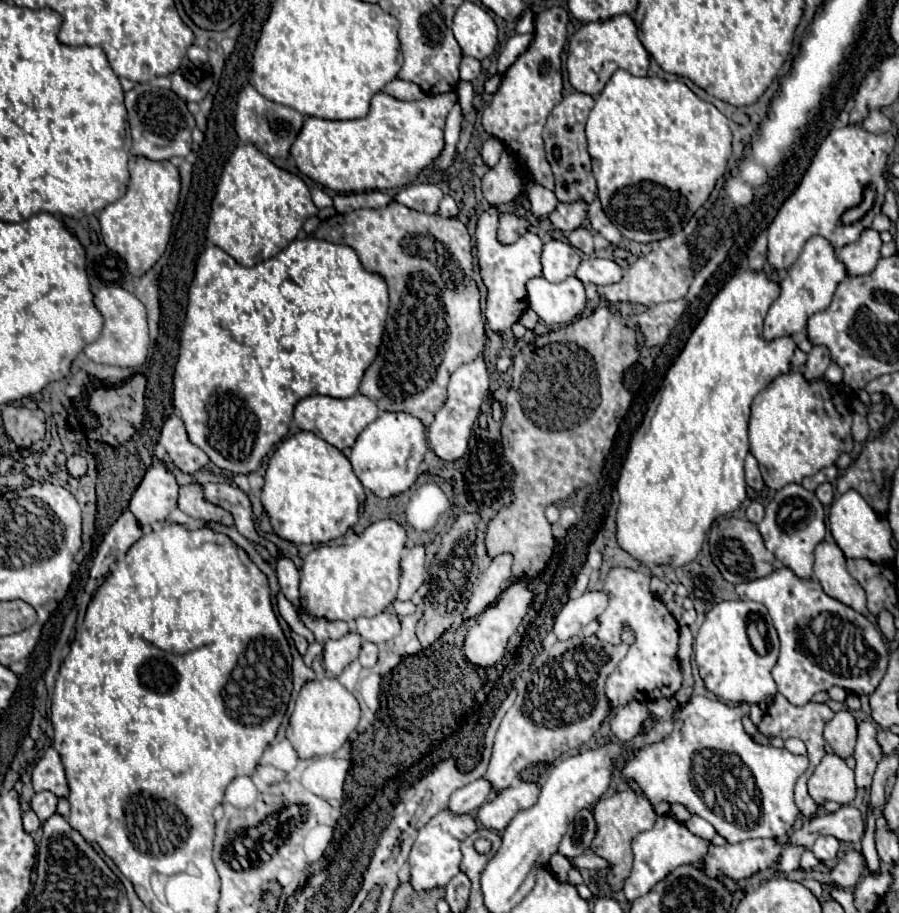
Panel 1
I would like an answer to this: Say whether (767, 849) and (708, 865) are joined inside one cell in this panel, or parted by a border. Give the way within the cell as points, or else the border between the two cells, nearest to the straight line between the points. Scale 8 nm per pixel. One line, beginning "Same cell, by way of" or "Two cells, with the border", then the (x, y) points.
Same cell, by way of (761, 858)

